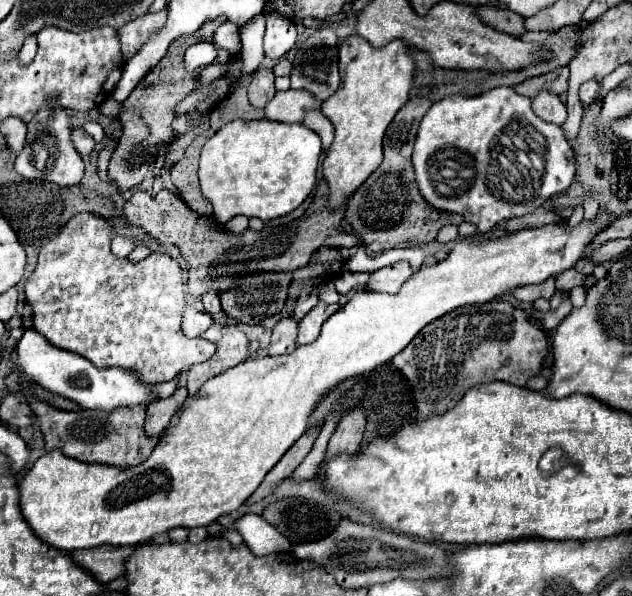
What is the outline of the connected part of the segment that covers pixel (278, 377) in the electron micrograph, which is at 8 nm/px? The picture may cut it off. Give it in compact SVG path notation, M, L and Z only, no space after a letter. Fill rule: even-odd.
M601 208L593 220L583 218L575 228L563 220L545 228L529 228L501 238L485 236L479 240L479 236L469 236L455 242L445 260L423 266L417 274L413 274L397 294L369 290L355 292L341 310L325 320L321 334L313 344L297 346L293 354L249 358L207 380L193 398L185 400L181 410L173 416L171 424L163 432L153 456L149 456L139 466L115 468L101 464L81 464L77 460L69 460L63 452L47 452L41 456L17 484L19 508L25 522L41 542L63 552L95 548L103 544L135 546L139 542L149 542L155 534L167 532L175 526L209 526L219 516L229 514L245 504L245 500L263 482L265 474L307 430L313 408L317 408L331 390L349 378L365 376L373 368L389 362L419 334L421 328L425 328L435 318L461 306L485 304L513 288L537 284L573 268L583 258L591 240L607 230L615 220L615 212Z

